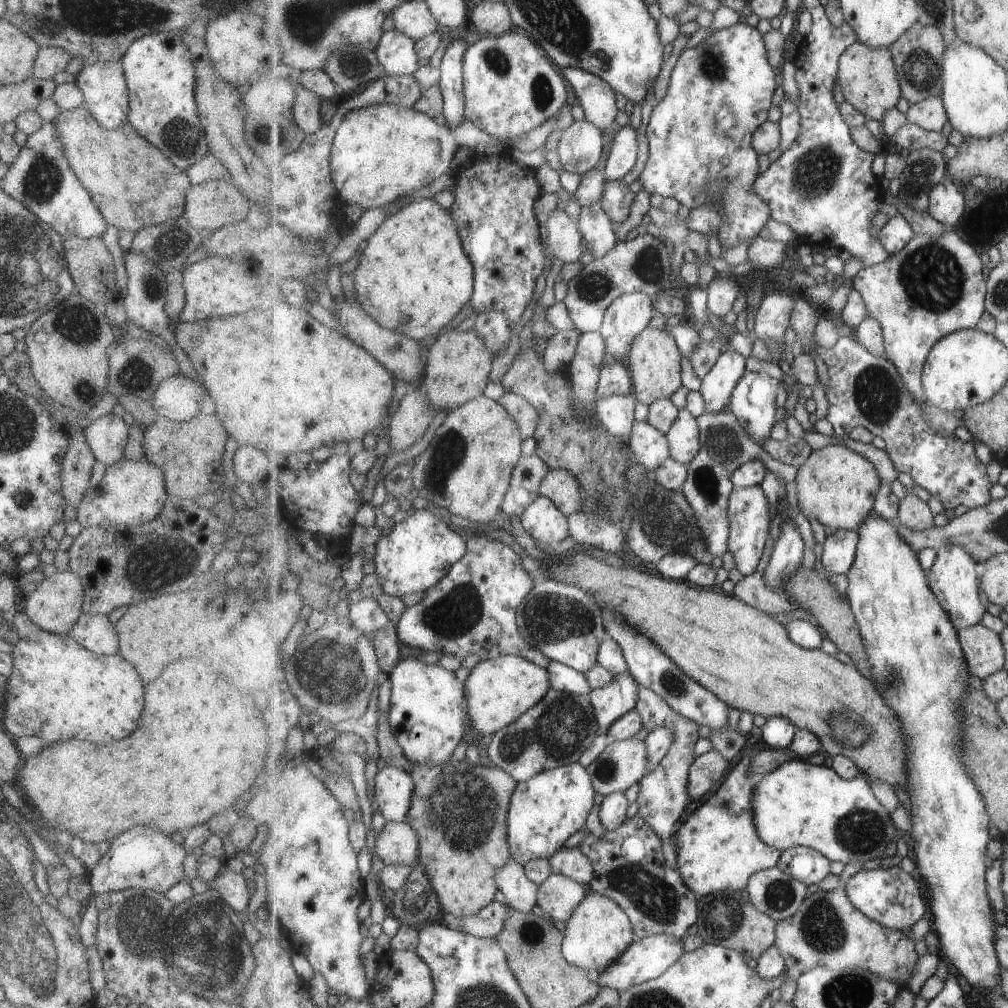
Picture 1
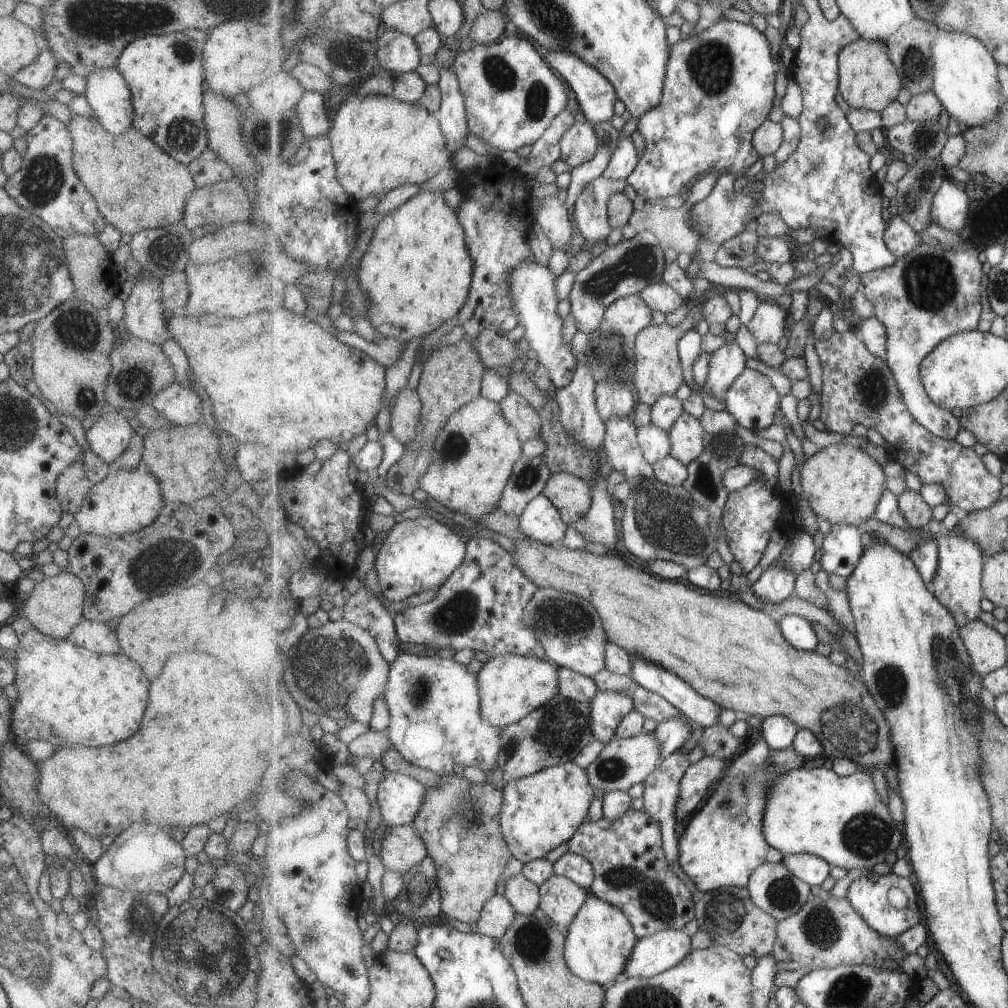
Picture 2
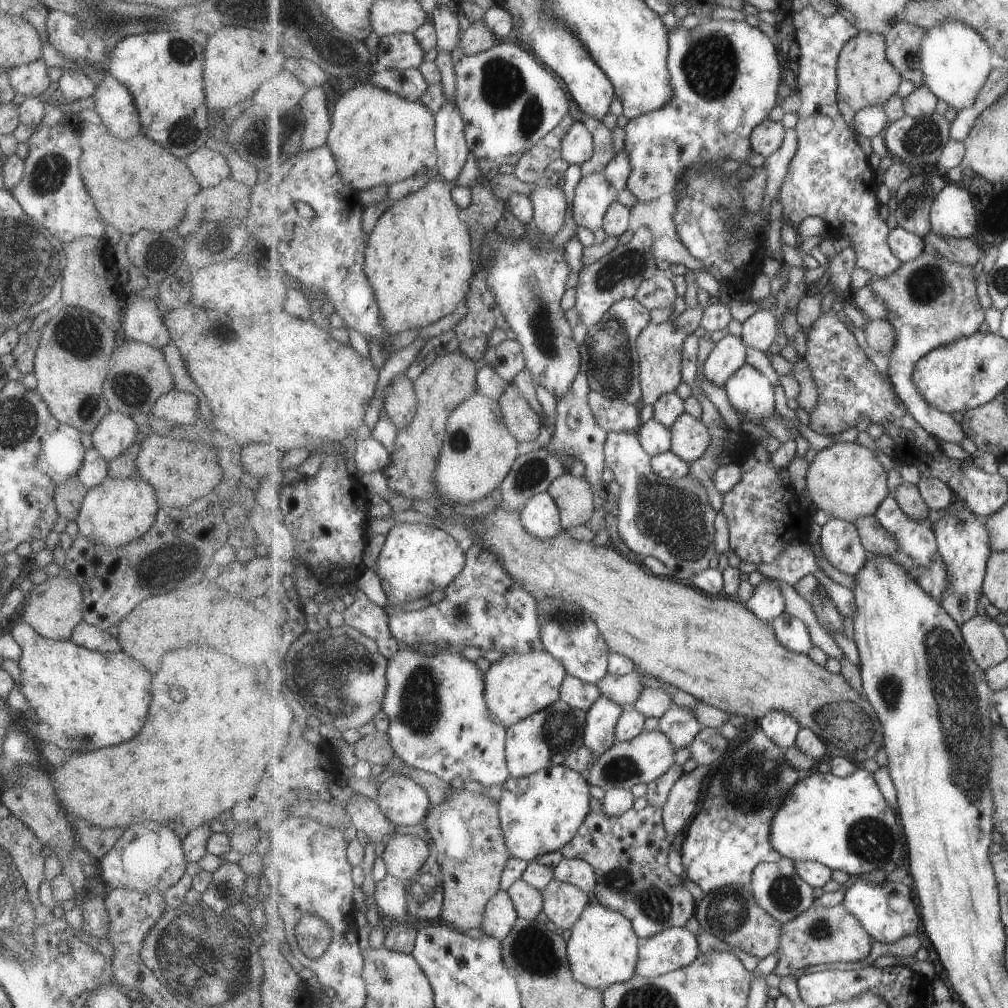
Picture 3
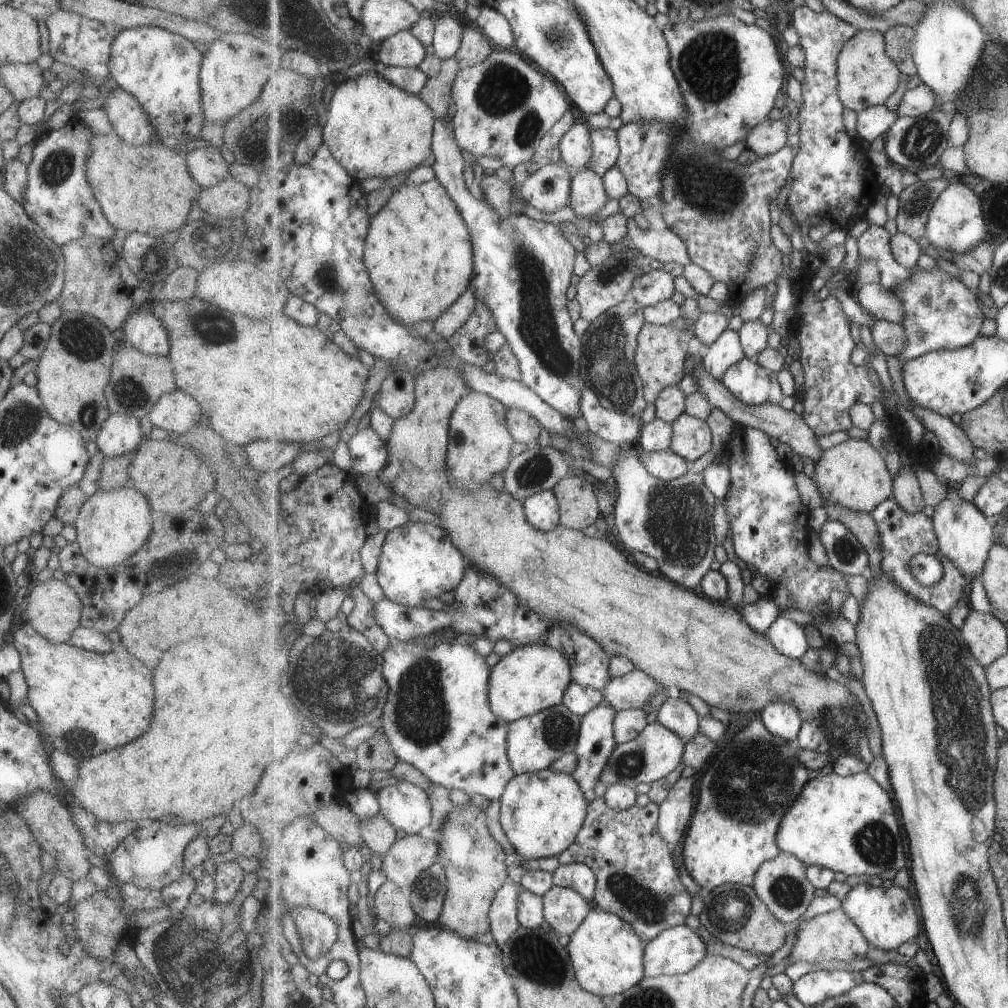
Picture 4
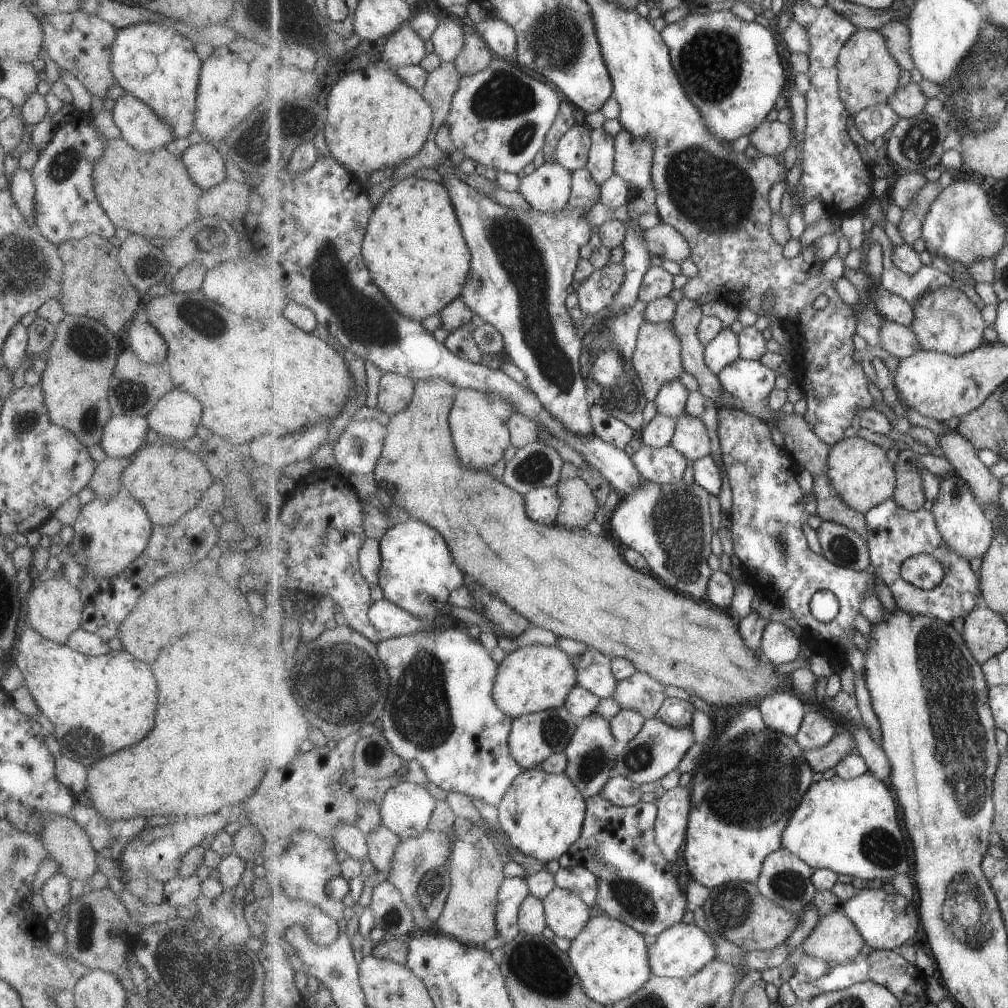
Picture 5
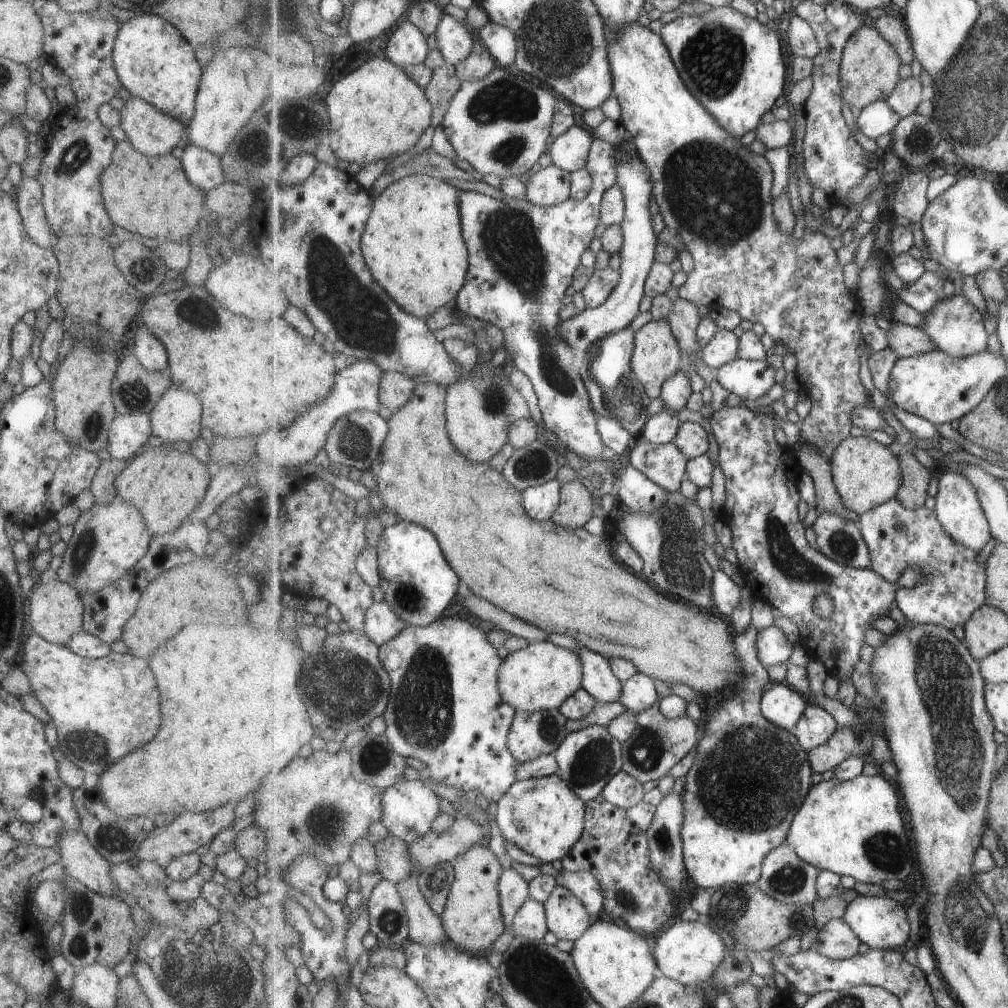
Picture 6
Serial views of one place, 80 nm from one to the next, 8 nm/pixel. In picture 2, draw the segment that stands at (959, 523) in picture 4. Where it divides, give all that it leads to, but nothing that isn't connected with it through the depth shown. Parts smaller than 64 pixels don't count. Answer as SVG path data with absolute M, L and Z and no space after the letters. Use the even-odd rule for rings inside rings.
M963 530L941 531L938 538L940 548L940 568L937 578L929 585L933 595L947 608L952 616L956 618L957 625L960 627L965 624L978 620L981 616L981 600L984 597L982 580L984 579L984 568L988 559L985 557L984 549L973 536L969 536Z

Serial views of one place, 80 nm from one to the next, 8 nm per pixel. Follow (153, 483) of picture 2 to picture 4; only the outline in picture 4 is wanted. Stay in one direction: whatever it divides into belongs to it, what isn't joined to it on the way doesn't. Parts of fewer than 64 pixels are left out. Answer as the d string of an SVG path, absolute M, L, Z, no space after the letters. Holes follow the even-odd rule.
M129 484L107 492L97 490L86 498L73 522L77 533L75 542L85 562L89 562L93 568L113 568L115 564L125 562L149 540L154 518L145 496L141 496Z

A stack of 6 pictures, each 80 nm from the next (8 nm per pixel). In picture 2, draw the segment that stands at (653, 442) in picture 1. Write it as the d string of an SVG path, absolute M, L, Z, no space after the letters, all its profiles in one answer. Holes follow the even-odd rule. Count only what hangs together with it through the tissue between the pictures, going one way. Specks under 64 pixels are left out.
M649 423L638 428L638 440L644 449L645 458L651 465L664 460L672 452L670 432Z

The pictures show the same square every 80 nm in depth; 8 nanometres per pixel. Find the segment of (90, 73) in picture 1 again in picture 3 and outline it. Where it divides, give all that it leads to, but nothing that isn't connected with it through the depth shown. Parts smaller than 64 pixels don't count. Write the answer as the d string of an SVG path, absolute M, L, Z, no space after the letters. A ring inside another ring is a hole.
M105 73L95 85L92 96L92 111L97 113L105 129L115 138L127 142L143 132L131 94L113 76Z

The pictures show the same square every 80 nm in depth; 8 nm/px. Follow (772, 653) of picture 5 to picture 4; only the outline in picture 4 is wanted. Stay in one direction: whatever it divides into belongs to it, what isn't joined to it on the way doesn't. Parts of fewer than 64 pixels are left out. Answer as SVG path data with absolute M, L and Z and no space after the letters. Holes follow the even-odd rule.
M780 616L767 630L766 636L771 640L777 654L783 654L787 658L800 659L811 648L805 628L785 616Z

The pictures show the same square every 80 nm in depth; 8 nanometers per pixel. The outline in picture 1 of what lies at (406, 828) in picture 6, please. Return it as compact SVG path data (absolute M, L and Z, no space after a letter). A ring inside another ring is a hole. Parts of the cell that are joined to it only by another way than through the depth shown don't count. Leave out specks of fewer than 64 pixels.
M389 765L376 773L375 801L387 821L403 822L412 807L415 781L409 772Z

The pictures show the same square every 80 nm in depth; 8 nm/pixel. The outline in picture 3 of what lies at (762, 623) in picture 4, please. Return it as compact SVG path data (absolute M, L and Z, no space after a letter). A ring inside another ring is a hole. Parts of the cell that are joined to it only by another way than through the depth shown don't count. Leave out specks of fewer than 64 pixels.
M766 578L754 588L752 597L746 602L747 608L763 622L773 622L786 612L785 596L779 584L777 580Z

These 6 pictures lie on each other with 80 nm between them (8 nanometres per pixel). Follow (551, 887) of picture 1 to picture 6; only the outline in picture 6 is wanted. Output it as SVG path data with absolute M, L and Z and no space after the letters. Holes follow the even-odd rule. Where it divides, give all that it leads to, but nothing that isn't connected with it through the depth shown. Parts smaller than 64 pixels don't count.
M561 884L553 890L552 896L544 906L549 931L558 940L575 943L592 927L594 919L585 908L584 902Z

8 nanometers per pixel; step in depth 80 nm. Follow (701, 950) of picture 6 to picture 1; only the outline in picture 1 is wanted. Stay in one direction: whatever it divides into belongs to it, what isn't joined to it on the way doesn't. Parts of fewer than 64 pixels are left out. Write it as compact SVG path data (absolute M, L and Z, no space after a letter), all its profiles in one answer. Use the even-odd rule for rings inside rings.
M663 933L636 939L628 950L621 955L619 962L600 972L596 979L601 988L609 987L623 992L635 985L661 976L665 971L668 971L685 952L683 937L678 939L670 934Z

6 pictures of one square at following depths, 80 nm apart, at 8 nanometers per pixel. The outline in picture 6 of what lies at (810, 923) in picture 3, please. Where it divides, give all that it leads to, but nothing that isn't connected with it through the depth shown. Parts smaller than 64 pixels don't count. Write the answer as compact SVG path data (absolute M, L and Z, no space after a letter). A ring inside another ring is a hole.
M837 918L819 930L810 949L828 958L845 959L856 956L861 943L860 937L844 918Z

